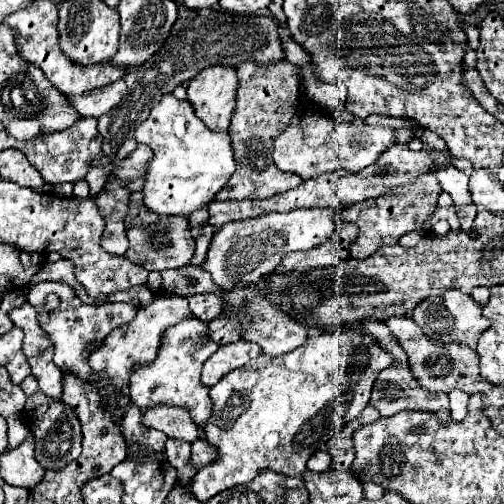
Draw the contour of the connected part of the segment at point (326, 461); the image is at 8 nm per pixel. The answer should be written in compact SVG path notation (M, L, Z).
M317 451L317 453L313 453L311 457L309 457L309 461L307 461L307 469L309 471L327 471L331 467L331 457L327 455L327 453L323 453L323 451Z

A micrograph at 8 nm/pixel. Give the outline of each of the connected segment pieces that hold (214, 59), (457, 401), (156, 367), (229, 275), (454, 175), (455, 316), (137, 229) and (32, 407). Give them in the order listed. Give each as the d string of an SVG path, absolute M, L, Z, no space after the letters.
M179 5L179 17L171 27L171 35L167 37L167 41L163 43L163 47L151 57L147 59L147 63L143 63L143 67L137 67L135 71L131 71L125 77L127 83L127 95L121 101L119 107L115 107L113 111L105 115L101 115L97 121L97 129L103 137L103 153L105 155L113 155L119 145L127 139L133 139L133 129L143 123L151 111L151 107L155 107L155 103L159 103L159 97L163 97L165 93L171 93L177 85L193 79L199 71L203 71L205 67L211 65L237 65L241 61L255 61L255 63L269 63L273 59L283 59L283 49L281 49L281 41L279 41L279 25L275 19L271 17L255 17L255 15L235 15L235 13L225 13L225 11L217 11L217 9L201 9L201 11L191 11L185 5Z
M454 389L448 393L450 412L453 419L463 419L467 414L469 396L465 392Z
M185 319L175 327L167 329L163 333L163 345L159 349L155 363L137 367L131 373L131 401L137 403L139 407L153 405L183 407L191 411L191 417L195 419L197 427L203 429L203 423L207 423L207 419L211 417L211 397L209 387L201 383L201 367L205 359L219 349L217 343L207 343L199 347L199 341L205 335L205 331L207 327L199 319Z
M331 207L295 209L285 213L259 215L259 219L243 219L239 223L227 223L215 231L207 251L205 271L211 273L215 283L223 289L241 287L241 283L257 283L285 259L291 251L307 251L331 239L339 229L337 211Z
M449 165L439 171L437 179L439 179L439 185L443 187L443 191L450 194L456 212L460 211L467 203L471 203L469 175L465 175L457 167Z
M453 291L453 293L445 295L445 297L429 297L427 301L419 303L419 307L415 307L415 311L411 311L411 319L431 339L439 339L443 343L463 341L473 349L475 349L475 343L477 343L479 335L491 325L481 315L481 307L471 299L471 295L465 295L465 293L459 293L459 291Z
M143 191L131 193L129 215L125 219L127 239L129 239L129 251L125 253L125 257L131 263L147 267L147 271L163 271L187 265L195 253L195 241L191 237L189 217L183 219L171 215L151 215L145 209L147 207L143 207Z
M31 375L21 383L21 389L27 395L25 419L35 435L35 459L45 469L61 469L69 461L77 459L81 451L81 425L79 425L75 411L71 411L71 407L67 407L63 401L55 401L43 395Z

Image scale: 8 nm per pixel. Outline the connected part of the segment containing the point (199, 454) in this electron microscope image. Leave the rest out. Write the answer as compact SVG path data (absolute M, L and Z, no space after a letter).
M197 439L191 445L191 457L189 457L189 465L199 469L199 467L207 467L207 463L213 463L219 457L219 453L215 451L215 447L211 447L205 439Z

